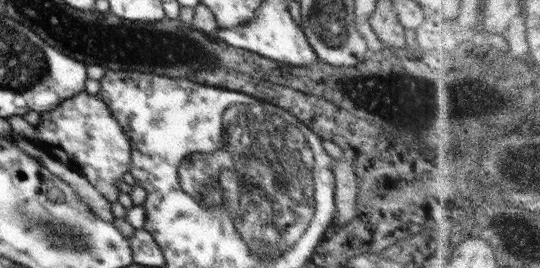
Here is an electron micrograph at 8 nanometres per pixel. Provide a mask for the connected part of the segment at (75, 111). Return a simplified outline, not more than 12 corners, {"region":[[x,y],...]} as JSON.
{"region":[[82,92],[41,115],[41,146],[109,202],[131,143],[106,103]]}

